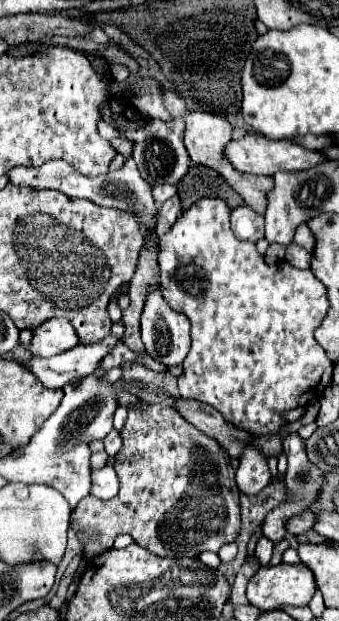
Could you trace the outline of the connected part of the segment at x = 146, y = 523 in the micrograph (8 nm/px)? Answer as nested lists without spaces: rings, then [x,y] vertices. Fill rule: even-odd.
[[[142,399],[142,405],[144,409],[138,411],[138,409],[132,409],[128,407],[128,419],[120,431],[122,435],[122,441],[124,441],[124,447],[120,449],[120,453],[114,457],[114,469],[116,469],[116,475],[120,479],[120,491],[114,499],[110,501],[100,501],[100,499],[94,499],[92,495],[84,497],[84,501],[76,507],[72,519],[70,519],[70,527],[76,531],[76,535],[80,537],[80,531],[86,529],[86,527],[94,527],[102,533],[102,539],[98,543],[84,543],[82,541],[82,547],[84,547],[84,553],[88,557],[96,557],[98,553],[106,551],[106,549],[112,549],[114,545],[114,539],[120,535],[120,533],[128,533],[134,537],[134,541],[140,545],[140,547],[146,547],[148,551],[152,551],[154,555],[160,555],[160,557],[198,557],[202,551],[218,551],[222,545],[226,543],[232,543],[236,541],[238,533],[240,533],[240,501],[238,501],[238,495],[240,495],[240,489],[236,485],[236,471],[232,469],[230,465],[230,457],[228,453],[210,437],[206,437],[200,429],[196,429],[194,425],[190,425],[188,421],[184,421],[172,407],[164,407],[164,405],[156,405],[156,403],[148,403]]]

